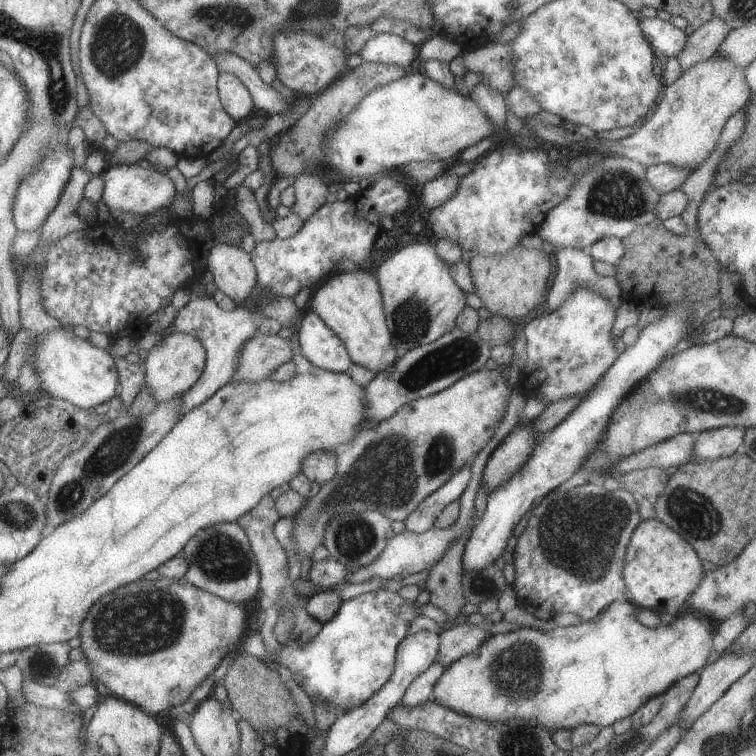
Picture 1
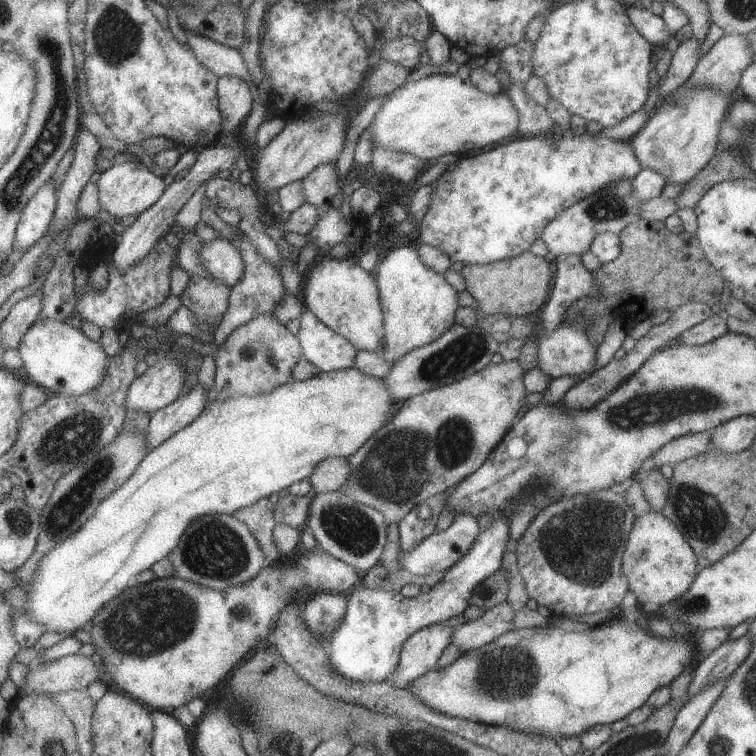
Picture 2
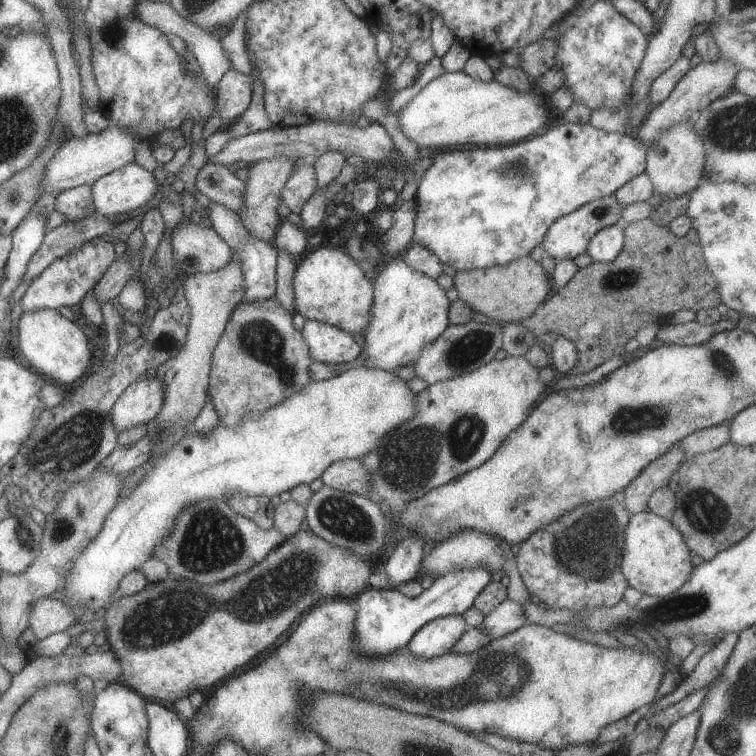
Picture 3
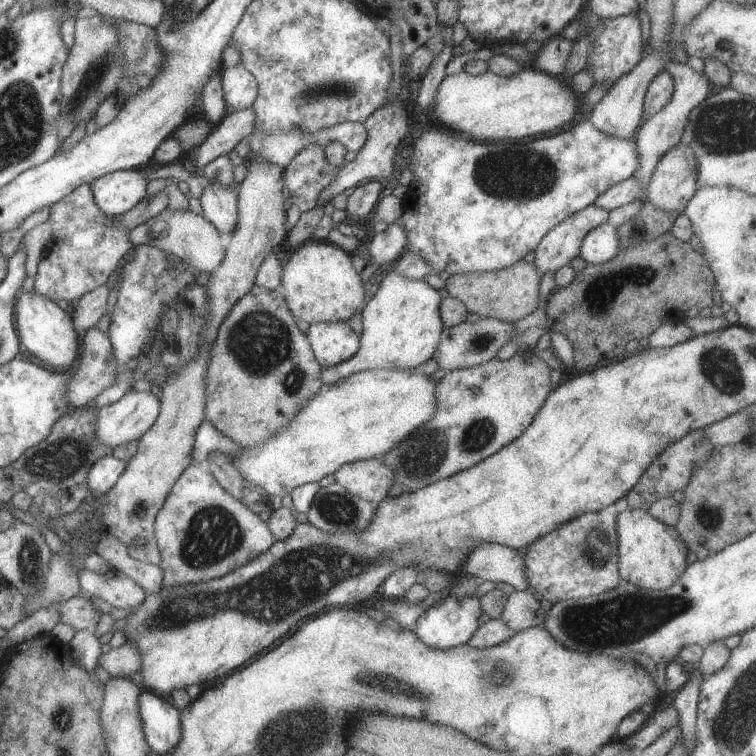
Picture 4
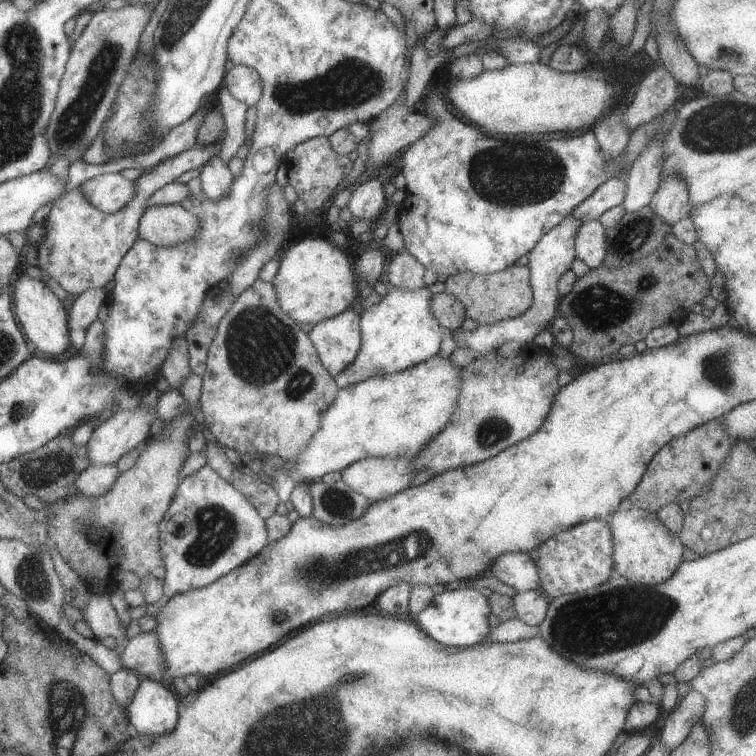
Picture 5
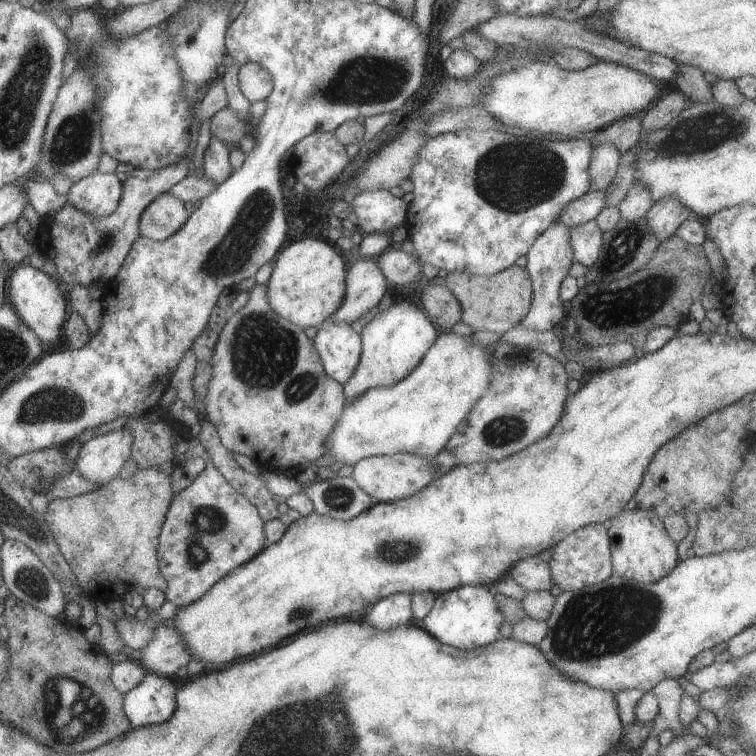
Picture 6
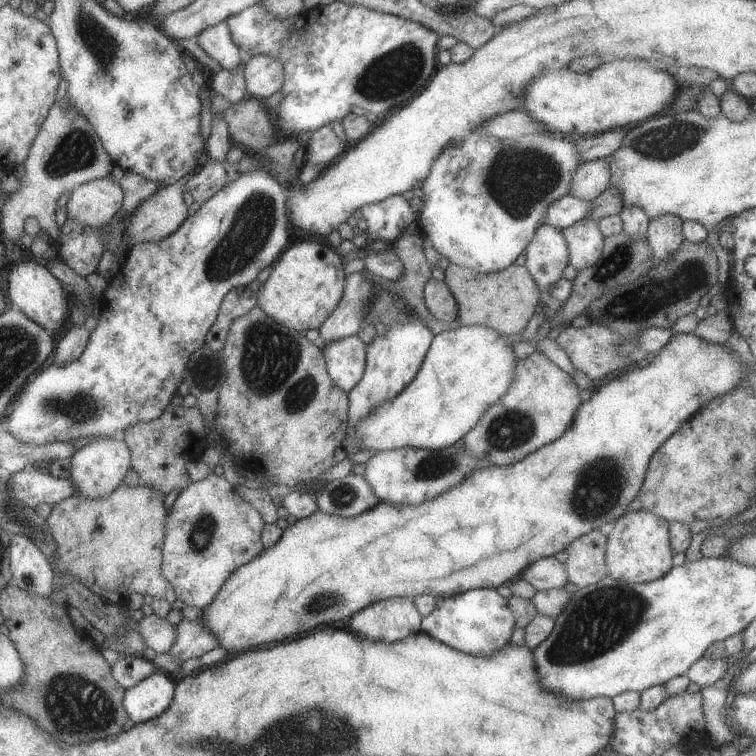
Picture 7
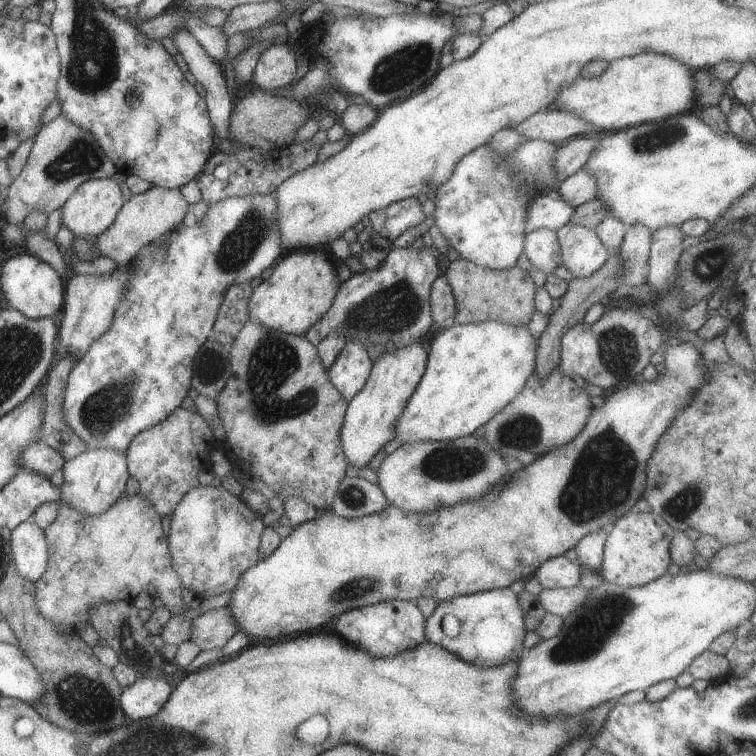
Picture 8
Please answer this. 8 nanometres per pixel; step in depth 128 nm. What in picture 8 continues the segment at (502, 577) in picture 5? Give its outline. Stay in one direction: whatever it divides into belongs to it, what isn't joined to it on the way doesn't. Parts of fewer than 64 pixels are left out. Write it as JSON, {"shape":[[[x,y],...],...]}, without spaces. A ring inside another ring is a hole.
{"shape":[[[559,555],[542,562],[533,577],[537,578],[543,589],[564,589],[579,585],[580,564]]]}

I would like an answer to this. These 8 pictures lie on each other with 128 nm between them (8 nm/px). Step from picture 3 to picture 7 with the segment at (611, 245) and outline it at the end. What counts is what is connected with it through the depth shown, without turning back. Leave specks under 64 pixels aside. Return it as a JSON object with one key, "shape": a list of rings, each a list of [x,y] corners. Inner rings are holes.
{"shape":[[[583,218],[560,231],[567,243],[568,264],[575,270],[589,268],[597,262],[604,238],[595,222]]]}

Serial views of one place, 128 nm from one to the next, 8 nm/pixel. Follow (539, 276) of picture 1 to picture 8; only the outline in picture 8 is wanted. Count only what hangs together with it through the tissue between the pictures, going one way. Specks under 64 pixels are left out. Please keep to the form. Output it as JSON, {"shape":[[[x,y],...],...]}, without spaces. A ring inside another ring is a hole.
{"shape":[[[457,259],[448,262],[443,274],[447,277],[455,299],[455,325],[501,321],[508,325],[528,326],[529,319],[538,308],[534,304],[537,286],[527,272],[518,266],[503,270],[490,269],[477,266],[465,259]]]}

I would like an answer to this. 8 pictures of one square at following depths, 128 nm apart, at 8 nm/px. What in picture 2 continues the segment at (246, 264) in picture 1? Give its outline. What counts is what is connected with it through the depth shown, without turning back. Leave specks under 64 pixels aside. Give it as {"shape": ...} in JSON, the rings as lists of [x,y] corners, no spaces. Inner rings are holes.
{"shape":[[[220,237],[203,242],[198,257],[201,266],[213,278],[224,282],[229,288],[242,277],[243,261],[241,255],[227,239]]]}

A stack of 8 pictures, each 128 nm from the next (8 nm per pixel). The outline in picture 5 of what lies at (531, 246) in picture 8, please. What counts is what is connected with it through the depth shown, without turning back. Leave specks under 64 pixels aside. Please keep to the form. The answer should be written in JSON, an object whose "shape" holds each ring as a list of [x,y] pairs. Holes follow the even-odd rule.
{"shape":[[[571,214],[563,218],[559,224],[551,228],[549,232],[537,240],[537,244],[528,253],[528,264],[530,273],[530,286],[532,291],[531,306],[520,316],[506,320],[497,320],[491,324],[477,324],[473,330],[458,330],[449,332],[453,337],[455,348],[468,349],[476,354],[475,358],[489,354],[491,350],[496,351],[499,346],[509,341],[519,344],[532,343],[533,339],[541,330],[546,329],[551,320],[556,317],[557,302],[560,295],[557,292],[559,278],[570,268],[571,262],[576,258],[574,252],[577,230],[581,228],[581,220],[573,218]]]}

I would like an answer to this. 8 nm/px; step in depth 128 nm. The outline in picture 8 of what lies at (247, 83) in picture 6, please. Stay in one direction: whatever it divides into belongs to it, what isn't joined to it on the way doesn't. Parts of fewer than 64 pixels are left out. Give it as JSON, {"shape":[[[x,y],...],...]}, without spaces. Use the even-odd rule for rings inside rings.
{"shape":[[[286,43],[273,44],[259,55],[252,82],[262,90],[287,87],[295,78],[295,52]]]}

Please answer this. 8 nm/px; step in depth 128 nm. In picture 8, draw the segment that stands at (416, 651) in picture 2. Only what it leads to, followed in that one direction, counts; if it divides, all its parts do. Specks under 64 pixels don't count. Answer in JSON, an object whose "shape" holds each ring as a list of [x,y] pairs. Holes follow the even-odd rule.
{"shape":[[[503,587],[436,601],[435,610],[426,617],[424,631],[427,643],[444,648],[466,663],[486,669],[519,660],[525,649],[523,636],[527,630],[518,596],[509,587]],[[445,614],[455,616],[459,622],[460,629],[455,637],[448,637],[441,629],[441,618]]]}

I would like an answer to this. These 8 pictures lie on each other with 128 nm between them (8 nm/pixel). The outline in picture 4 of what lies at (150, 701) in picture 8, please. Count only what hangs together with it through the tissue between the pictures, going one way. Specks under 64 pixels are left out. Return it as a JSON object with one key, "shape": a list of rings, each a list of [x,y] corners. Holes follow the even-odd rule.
{"shape":[[[141,687],[137,699],[142,731],[152,753],[169,752],[181,734],[179,708],[153,691]]]}

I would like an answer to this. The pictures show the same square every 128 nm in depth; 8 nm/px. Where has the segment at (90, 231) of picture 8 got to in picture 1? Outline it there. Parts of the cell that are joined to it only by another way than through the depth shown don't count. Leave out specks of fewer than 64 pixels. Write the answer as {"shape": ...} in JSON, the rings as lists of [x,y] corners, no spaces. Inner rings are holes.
{"shape":[[[137,163],[106,166],[101,176],[103,176],[103,204],[115,214],[131,212],[131,214],[137,213],[146,217],[157,212],[159,208],[167,208],[177,194],[173,182],[164,170],[142,167]]]}

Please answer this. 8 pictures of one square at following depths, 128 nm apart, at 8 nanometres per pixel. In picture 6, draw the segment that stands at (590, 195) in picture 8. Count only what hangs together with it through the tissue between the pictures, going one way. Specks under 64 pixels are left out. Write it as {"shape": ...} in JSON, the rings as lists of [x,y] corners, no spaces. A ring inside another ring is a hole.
{"shape":[[[601,143],[591,151],[588,175],[588,191],[604,191],[615,178],[620,152],[608,143]]]}

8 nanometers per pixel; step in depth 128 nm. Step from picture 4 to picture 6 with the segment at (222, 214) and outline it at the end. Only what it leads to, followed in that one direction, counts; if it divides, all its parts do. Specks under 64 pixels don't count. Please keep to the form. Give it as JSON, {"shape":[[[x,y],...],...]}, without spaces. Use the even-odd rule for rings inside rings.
{"shape":[[[211,136],[204,150],[202,164],[204,175],[210,178],[216,186],[225,180],[233,171],[227,159],[229,149],[230,147],[219,137]]]}

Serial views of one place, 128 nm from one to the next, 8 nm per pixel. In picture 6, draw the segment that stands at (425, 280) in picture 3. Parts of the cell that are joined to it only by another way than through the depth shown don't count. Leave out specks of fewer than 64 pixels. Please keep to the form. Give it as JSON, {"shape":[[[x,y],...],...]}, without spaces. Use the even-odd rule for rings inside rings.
{"shape":[[[393,296],[389,310],[373,317],[360,332],[362,351],[351,378],[342,385],[347,401],[355,400],[366,390],[388,387],[403,380],[421,362],[439,329],[427,318],[420,304]]]}

